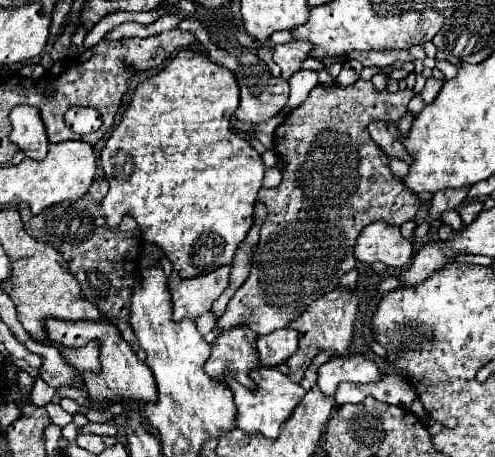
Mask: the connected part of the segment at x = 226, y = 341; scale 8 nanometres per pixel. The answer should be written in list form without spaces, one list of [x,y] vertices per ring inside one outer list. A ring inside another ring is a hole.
[[[236,325],[236,329],[228,329],[228,333],[218,333],[212,343],[212,353],[204,363],[204,371],[220,385],[228,385],[228,373],[240,385],[256,389],[250,377],[252,369],[262,367],[256,353],[256,339],[256,333],[244,325]]]

